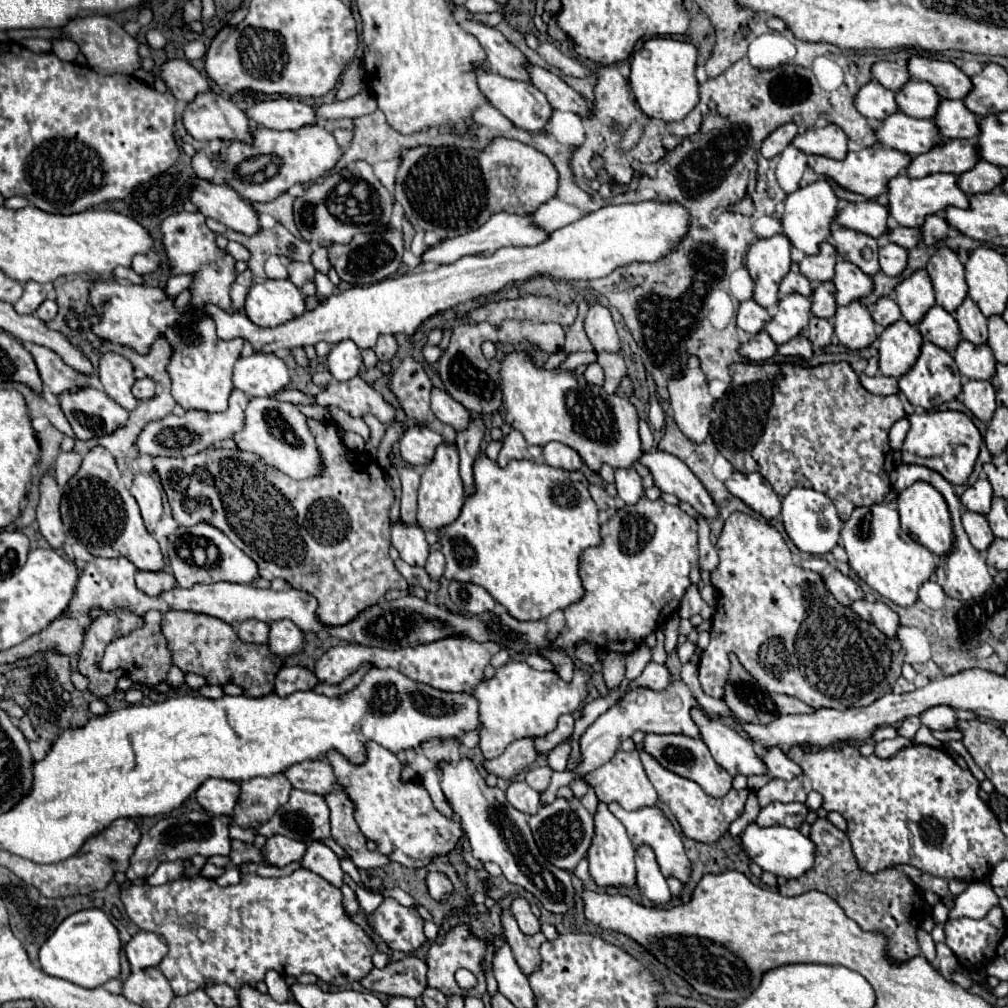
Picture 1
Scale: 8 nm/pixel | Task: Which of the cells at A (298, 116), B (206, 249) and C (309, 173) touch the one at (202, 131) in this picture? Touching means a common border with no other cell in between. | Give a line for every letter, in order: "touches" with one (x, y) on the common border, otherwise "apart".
A: touches (248, 116)
B: apart
C: touches (244, 141)

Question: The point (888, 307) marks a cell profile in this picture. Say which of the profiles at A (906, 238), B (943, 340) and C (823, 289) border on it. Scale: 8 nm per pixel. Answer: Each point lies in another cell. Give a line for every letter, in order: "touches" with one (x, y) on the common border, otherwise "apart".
A: apart
B: apart
C: apart

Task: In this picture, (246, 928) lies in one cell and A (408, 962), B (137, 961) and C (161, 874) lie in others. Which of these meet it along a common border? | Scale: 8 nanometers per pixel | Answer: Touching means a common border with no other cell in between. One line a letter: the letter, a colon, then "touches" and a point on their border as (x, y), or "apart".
A: touches (366, 974)
B: touches (164, 941)
C: touches (163, 884)

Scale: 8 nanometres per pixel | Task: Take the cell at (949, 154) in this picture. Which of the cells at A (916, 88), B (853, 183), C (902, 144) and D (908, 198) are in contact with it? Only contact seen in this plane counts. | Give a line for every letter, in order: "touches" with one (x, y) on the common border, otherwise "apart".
A: apart
B: touches (908, 165)
C: touches (928, 150)
D: touches (929, 174)

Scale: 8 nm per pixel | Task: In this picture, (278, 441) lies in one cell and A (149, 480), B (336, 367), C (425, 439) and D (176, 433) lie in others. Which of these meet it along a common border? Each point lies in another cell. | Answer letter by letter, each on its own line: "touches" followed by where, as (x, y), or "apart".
A: apart
B: apart
C: apart
D: touches (243, 419)

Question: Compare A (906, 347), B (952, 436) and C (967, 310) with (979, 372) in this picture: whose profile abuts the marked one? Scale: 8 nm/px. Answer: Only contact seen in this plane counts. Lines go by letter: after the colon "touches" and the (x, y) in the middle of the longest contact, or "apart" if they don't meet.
A: apart
B: apart
C: touches (972, 342)

